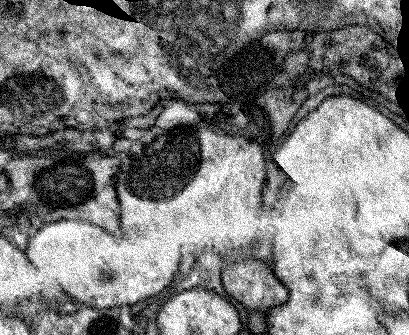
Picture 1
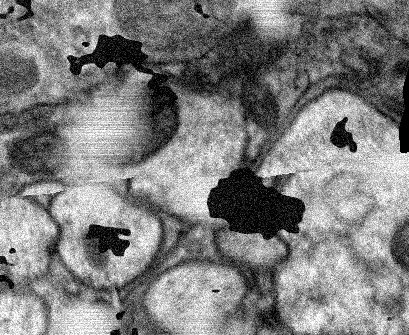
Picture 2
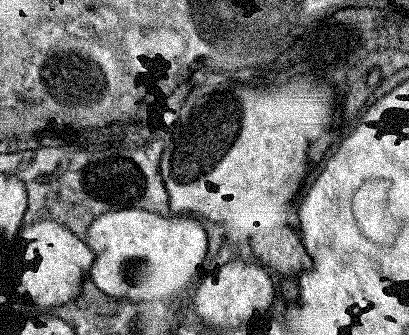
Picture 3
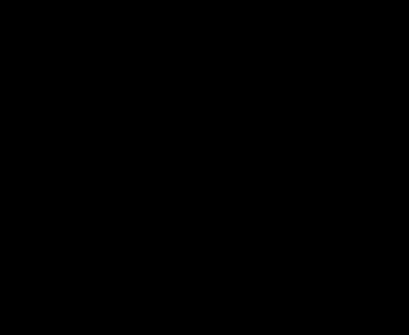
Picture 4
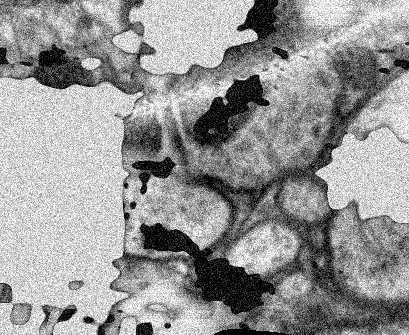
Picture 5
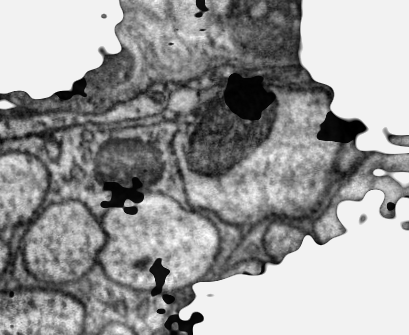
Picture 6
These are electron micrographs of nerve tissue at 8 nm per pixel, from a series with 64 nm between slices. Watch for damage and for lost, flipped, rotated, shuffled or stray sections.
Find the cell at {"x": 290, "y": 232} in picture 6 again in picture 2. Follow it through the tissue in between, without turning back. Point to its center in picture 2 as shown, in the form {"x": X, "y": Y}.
{"x": 255, "y": 243}

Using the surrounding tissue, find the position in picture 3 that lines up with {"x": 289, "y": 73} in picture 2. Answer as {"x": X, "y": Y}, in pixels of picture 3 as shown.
{"x": 359, "y": 70}

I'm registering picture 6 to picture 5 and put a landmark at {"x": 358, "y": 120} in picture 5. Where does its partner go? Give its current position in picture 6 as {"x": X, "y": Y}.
{"x": 352, "y": 185}

